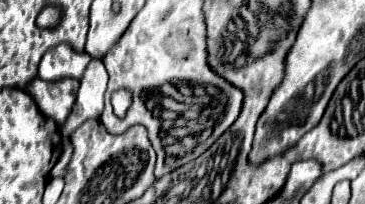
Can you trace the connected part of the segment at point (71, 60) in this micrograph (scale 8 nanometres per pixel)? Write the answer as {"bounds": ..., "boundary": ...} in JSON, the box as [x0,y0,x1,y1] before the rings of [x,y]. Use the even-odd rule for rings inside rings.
{"bounds":[37,43,91,81],"boundary":[[[67,43],[51,47],[39,61],[37,77],[43,81],[57,81],[65,77],[81,77],[91,57],[87,53],[79,53]]]}

